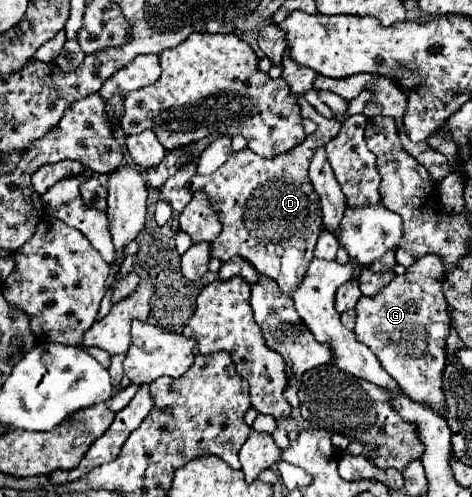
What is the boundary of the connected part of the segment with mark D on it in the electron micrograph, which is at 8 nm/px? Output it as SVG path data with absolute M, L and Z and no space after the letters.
M315 109L313 121L317 123L317 131L307 135L305 141L291 151L265 159L249 149L241 149L213 175L193 175L189 179L191 191L201 189L211 197L213 209L219 213L223 225L219 237L211 243L211 257L221 261L229 261L235 255L249 259L259 273L275 279L281 293L289 297L303 281L323 229L319 195L313 191L307 169L315 151L333 139L341 127L339 121L325 119Z

